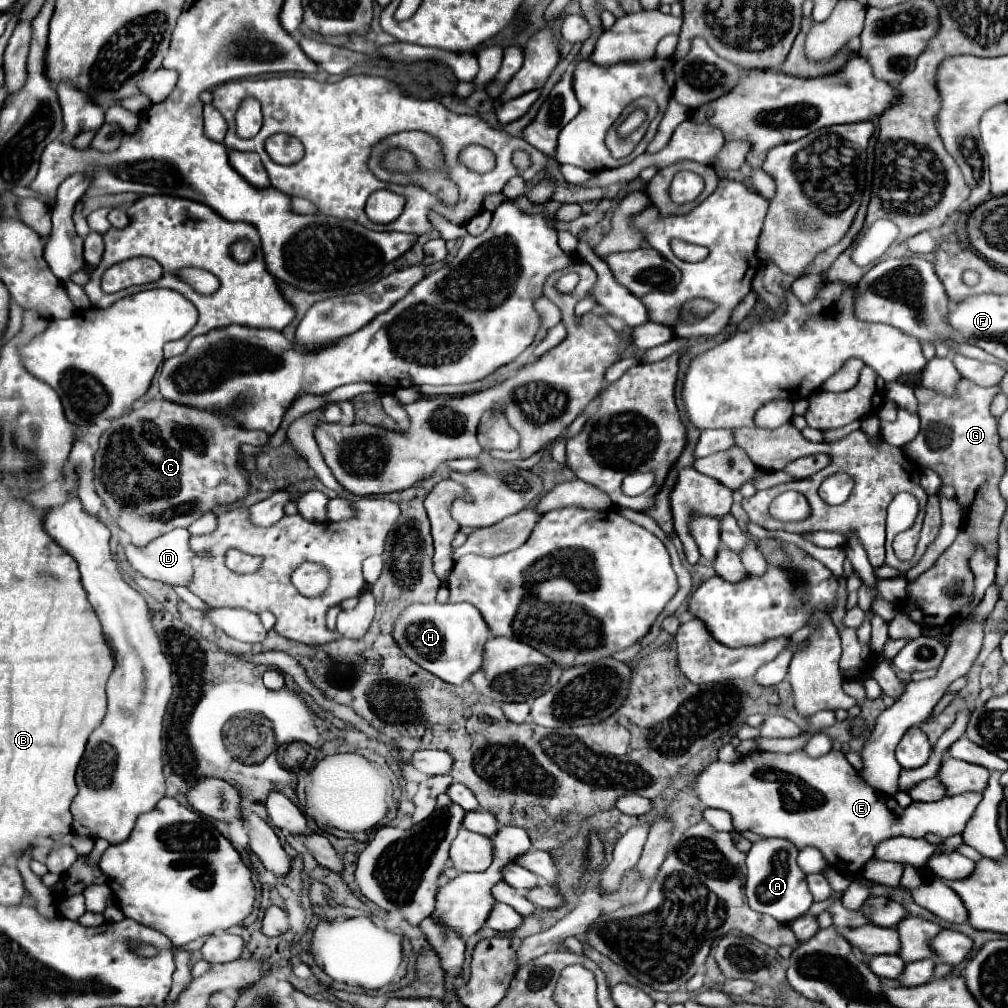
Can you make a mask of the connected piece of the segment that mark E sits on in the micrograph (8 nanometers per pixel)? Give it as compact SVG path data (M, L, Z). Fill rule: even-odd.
M800 749L794 753L752 751L736 763L726 763L718 759L696 775L694 791L706 807L728 811L732 815L732 823L736 831L752 831L762 837L786 837L794 841L798 849L806 845L820 849L830 863L834 859L842 859L848 863L854 861L858 867L864 867L870 861L878 841L894 837L898 833L908 833L908 837L926 837L928 833L932 833L942 839L962 833L966 821L972 817L976 805L982 801L982 793L962 793L962 795L944 797L942 801L934 801L934 803L914 801L912 805L902 809L894 801L894 797L882 795L872 787L868 787L858 777L856 769L846 761L844 753L834 749L822 757L810 757Z

